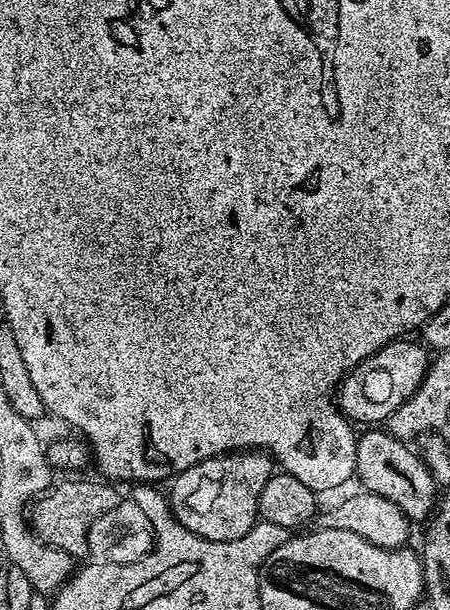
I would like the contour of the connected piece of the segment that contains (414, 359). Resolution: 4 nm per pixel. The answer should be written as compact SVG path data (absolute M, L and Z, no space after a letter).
M410 337L392 340L384 345L384 349L372 353L372 357L358 363L346 374L336 392L336 402L347 419L358 425L385 424L392 412L404 405L404 401L408 401L416 389L420 389L432 355L421 342L413 343L412 340Z

